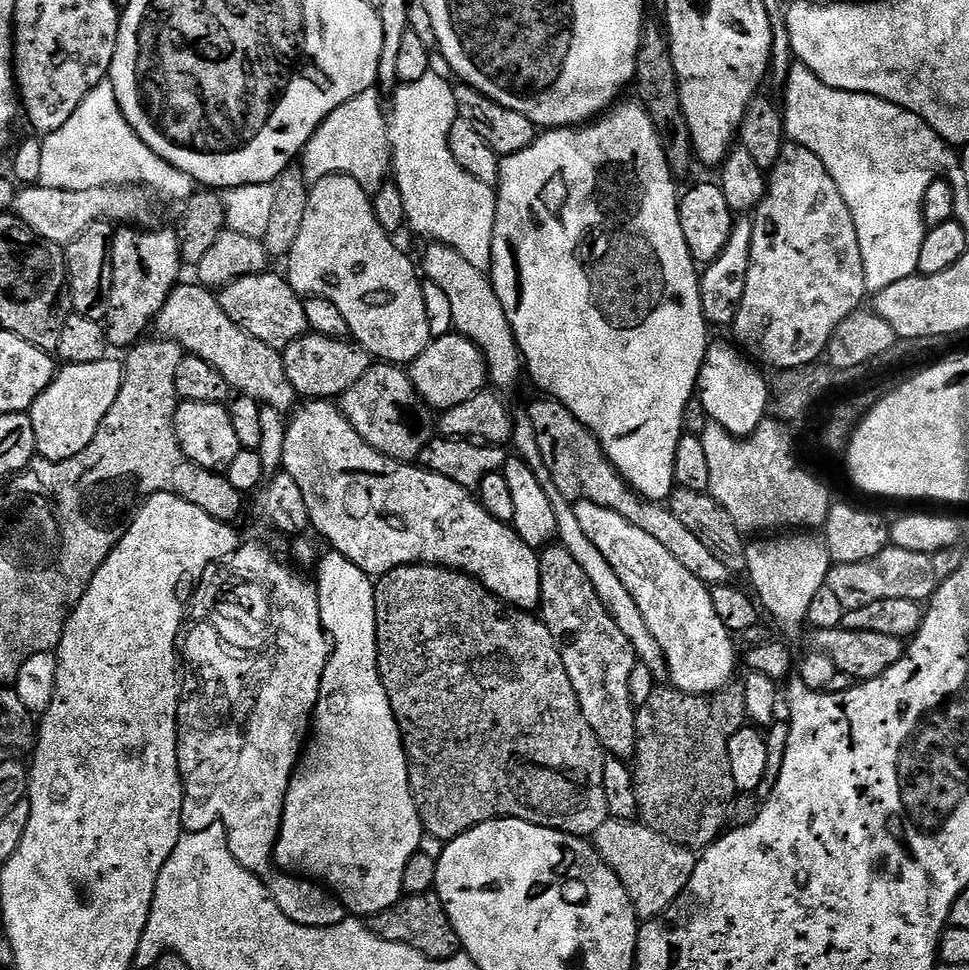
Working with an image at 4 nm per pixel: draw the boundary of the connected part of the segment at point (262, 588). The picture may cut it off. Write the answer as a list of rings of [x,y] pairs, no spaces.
[[[241,543],[240,547],[227,560],[223,561],[222,568],[224,568],[224,573],[213,584],[205,583],[203,586],[197,587],[194,593],[194,605],[196,604],[198,611],[208,613],[201,620],[194,621],[192,625],[189,623],[183,629],[182,643],[178,648],[178,656],[182,661],[183,671],[185,673],[188,671],[192,675],[189,680],[187,677],[186,695],[181,699],[180,710],[176,713],[178,766],[180,767],[180,777],[184,783],[184,805],[180,811],[180,819],[183,827],[188,830],[207,828],[209,824],[220,823],[228,835],[230,854],[234,854],[234,858],[238,858],[238,862],[243,868],[250,870],[256,876],[266,878],[268,893],[272,895],[274,902],[278,902],[278,910],[282,910],[282,914],[286,914],[286,918],[311,928],[323,929],[326,926],[338,926],[345,923],[346,909],[331,891],[325,890],[319,883],[307,878],[274,870],[276,843],[278,842],[278,834],[282,826],[282,814],[284,813],[284,799],[292,781],[292,773],[296,771],[300,754],[304,751],[305,743],[310,736],[312,718],[320,693],[322,674],[328,665],[330,637],[325,632],[324,623],[320,617],[320,599],[316,593],[316,586],[311,579],[303,580],[298,573],[291,572],[270,549],[263,548],[260,544]]]

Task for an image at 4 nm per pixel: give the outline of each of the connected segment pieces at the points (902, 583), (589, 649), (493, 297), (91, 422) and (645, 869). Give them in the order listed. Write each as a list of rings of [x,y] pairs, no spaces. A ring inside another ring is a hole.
[[[889,546],[878,555],[857,564],[833,564],[828,572],[826,586],[834,590],[838,602],[842,602],[845,610],[851,610],[870,606],[870,602],[880,602],[886,598],[906,598],[927,602],[936,592],[938,581],[934,574],[931,556]]]
[[[548,546],[539,558],[539,611],[544,625],[554,634],[554,642],[558,642],[562,666],[566,666],[570,686],[574,686],[578,706],[582,706],[582,714],[586,714],[586,722],[590,722],[590,730],[594,730],[605,753],[631,757],[636,750],[636,708],[630,698],[630,670],[638,663],[637,654],[569,550]]]
[[[436,242],[431,247],[424,256],[422,272],[446,294],[453,315],[453,329],[470,342],[474,342],[484,355],[488,379],[493,389],[514,387],[520,380],[520,372],[522,376],[520,347],[510,326],[510,318],[506,318],[506,310],[502,310],[502,302],[498,302],[498,294],[494,290],[489,273],[478,266],[472,266],[466,258],[462,258],[462,254],[458,254],[447,244]]]
[[[104,358],[92,364],[71,364],[61,367],[50,386],[32,403],[30,415],[34,426],[36,450],[41,457],[53,462],[69,460],[94,438],[102,418],[114,406],[124,377],[124,365],[119,359]]]
[[[610,818],[598,826],[590,843],[606,862],[606,866],[618,874],[618,882],[626,886],[626,894],[630,894],[630,902],[641,921],[656,919],[676,903],[676,899],[686,890],[698,859],[693,849],[670,842],[670,838],[650,830],[636,820]]]

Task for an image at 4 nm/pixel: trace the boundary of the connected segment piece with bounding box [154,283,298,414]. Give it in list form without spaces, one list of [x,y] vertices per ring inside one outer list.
[[[183,284],[172,289],[154,321],[154,328],[164,335],[161,337],[175,342],[185,353],[193,352],[197,361],[218,369],[229,389],[253,396],[261,405],[279,412],[291,413],[298,397],[294,386],[290,386],[290,378],[286,378],[283,355],[273,345],[254,338],[247,330],[237,326],[231,316],[224,313],[213,293],[211,296],[196,284]]]

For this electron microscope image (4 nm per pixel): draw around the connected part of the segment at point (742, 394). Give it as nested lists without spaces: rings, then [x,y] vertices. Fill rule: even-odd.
[[[709,343],[700,377],[696,379],[698,397],[705,407],[709,421],[720,424],[735,436],[751,435],[753,429],[766,418],[764,412],[770,406],[770,384],[761,369],[735,343]]]

